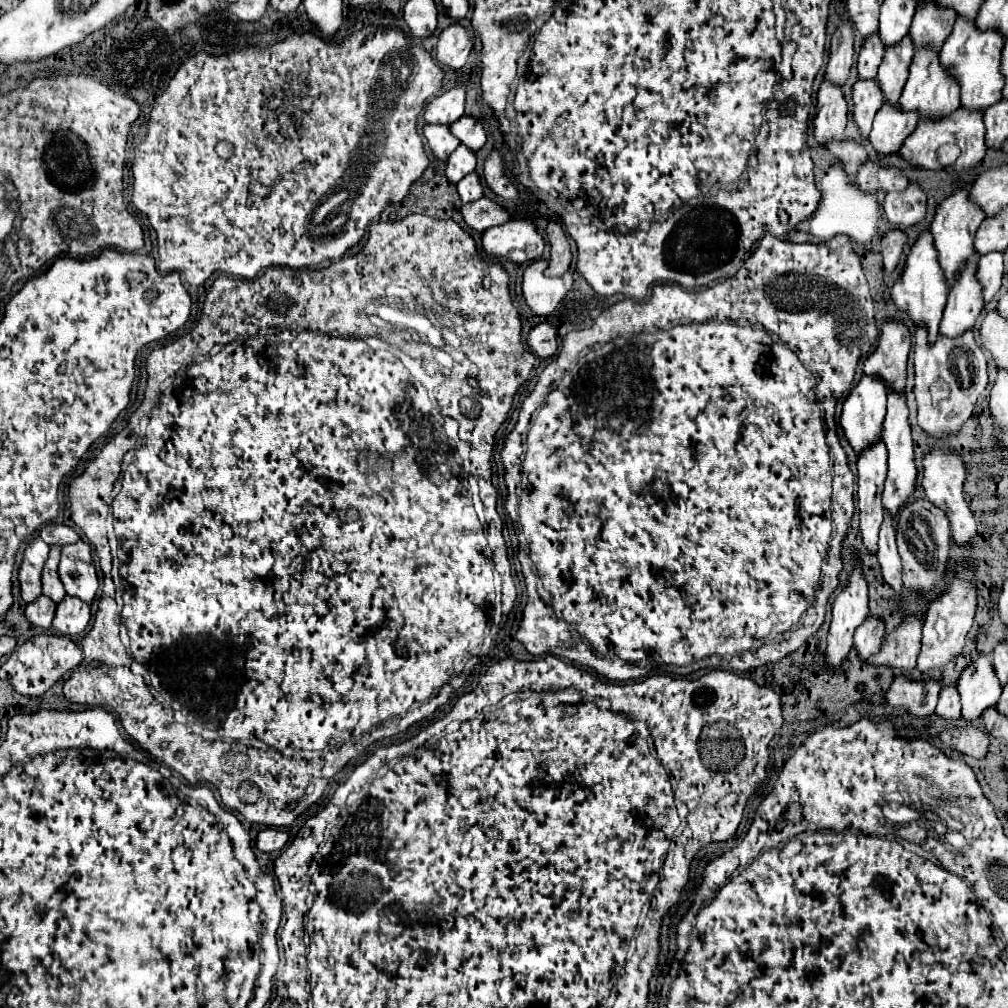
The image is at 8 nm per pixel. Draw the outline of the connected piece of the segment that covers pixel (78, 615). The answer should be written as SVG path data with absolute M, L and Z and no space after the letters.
M65 595L65 599L61 603L57 603L53 627L61 635L75 637L75 635L79 635L79 633L85 631L89 619L91 619L89 605L83 603L81 599L77 599L77 597Z

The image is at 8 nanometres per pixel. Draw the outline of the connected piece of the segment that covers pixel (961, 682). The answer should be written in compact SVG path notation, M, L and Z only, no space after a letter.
M981 653L973 665L963 669L957 679L957 687L963 705L961 715L967 723L979 719L987 707L995 707L1001 695L1001 683L985 653Z

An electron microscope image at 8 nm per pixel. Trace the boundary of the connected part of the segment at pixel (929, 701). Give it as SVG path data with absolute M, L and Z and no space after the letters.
M895 677L887 691L887 703L891 707L903 707L913 717L929 717L935 711L941 683L935 679L915 681L909 677Z

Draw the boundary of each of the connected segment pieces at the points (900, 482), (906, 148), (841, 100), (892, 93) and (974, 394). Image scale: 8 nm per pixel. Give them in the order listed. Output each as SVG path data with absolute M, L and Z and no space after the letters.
M887 389L887 415L883 423L883 433L881 439L887 445L889 451L889 473L885 479L885 491L883 491L883 507L891 513L897 515L899 509L911 499L915 491L915 477L917 477L917 467L913 459L913 439L911 439L911 427L909 427L909 407L905 401L905 393L899 393L895 389Z
M959 107L953 111L953 115L947 115L945 119L919 119L915 131L905 139L901 145L901 157L917 167L937 169L937 151L941 145L953 143L959 145L961 155L957 159L957 171L971 169L977 165L985 155L985 123L983 123L983 111L965 111L965 107Z
M823 79L817 91L817 107L815 107L815 119L813 119L815 139L819 145L825 145L829 139L845 137L847 109L849 105L841 85L835 85Z
M905 35L901 43L885 47L885 59L881 61L877 81L887 101L891 103L899 101L903 85L909 75L911 59L913 59L913 43L909 43L909 35Z
M919 325L915 331L915 387L917 397L919 425L929 435L955 435L965 419L971 417L971 411L987 387L987 353L977 343L973 331L965 331L957 339L945 339L937 335L933 343L927 339L927 327Z

